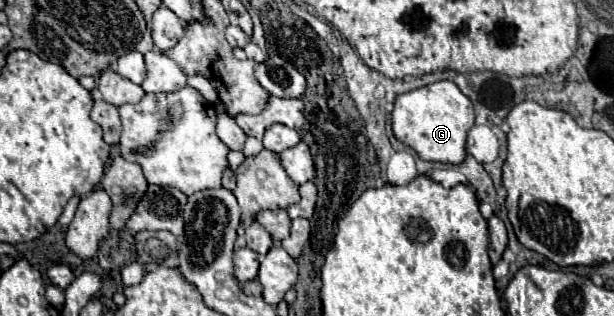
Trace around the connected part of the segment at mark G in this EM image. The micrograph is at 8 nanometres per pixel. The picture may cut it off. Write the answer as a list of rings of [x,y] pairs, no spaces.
[[[441,80],[395,98],[393,132],[397,140],[411,146],[421,160],[461,164],[465,160],[465,140],[467,132],[475,124],[471,100],[457,88],[455,82]]]

